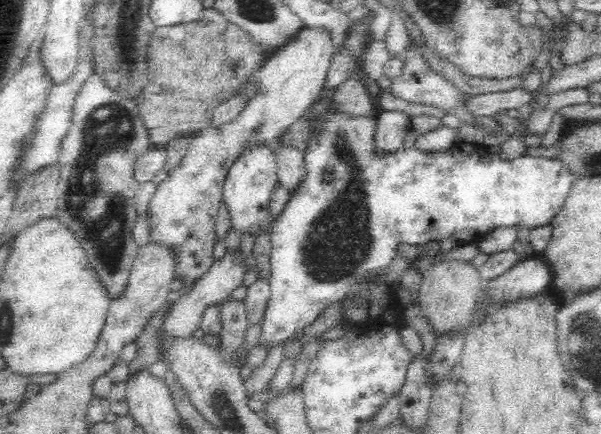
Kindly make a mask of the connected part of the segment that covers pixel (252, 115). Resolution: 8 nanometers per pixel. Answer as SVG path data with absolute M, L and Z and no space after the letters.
M305 27L295 40L270 53L263 65L252 72L251 78L257 78L260 83L259 91L231 121L205 125L187 137L187 151L183 153L179 165L167 170L165 179L156 184L146 211L149 225L148 245L164 249L164 252L172 257L172 280L181 281L185 287L184 285L197 283L210 273L211 267L216 263L213 251L218 215L222 207L222 187L230 167L243 155L243 152L250 151L251 148L268 147L275 150L276 138L283 133L283 129L287 129L287 125L291 125L297 117L301 117L301 113L324 91L333 56L330 34L323 29Z

